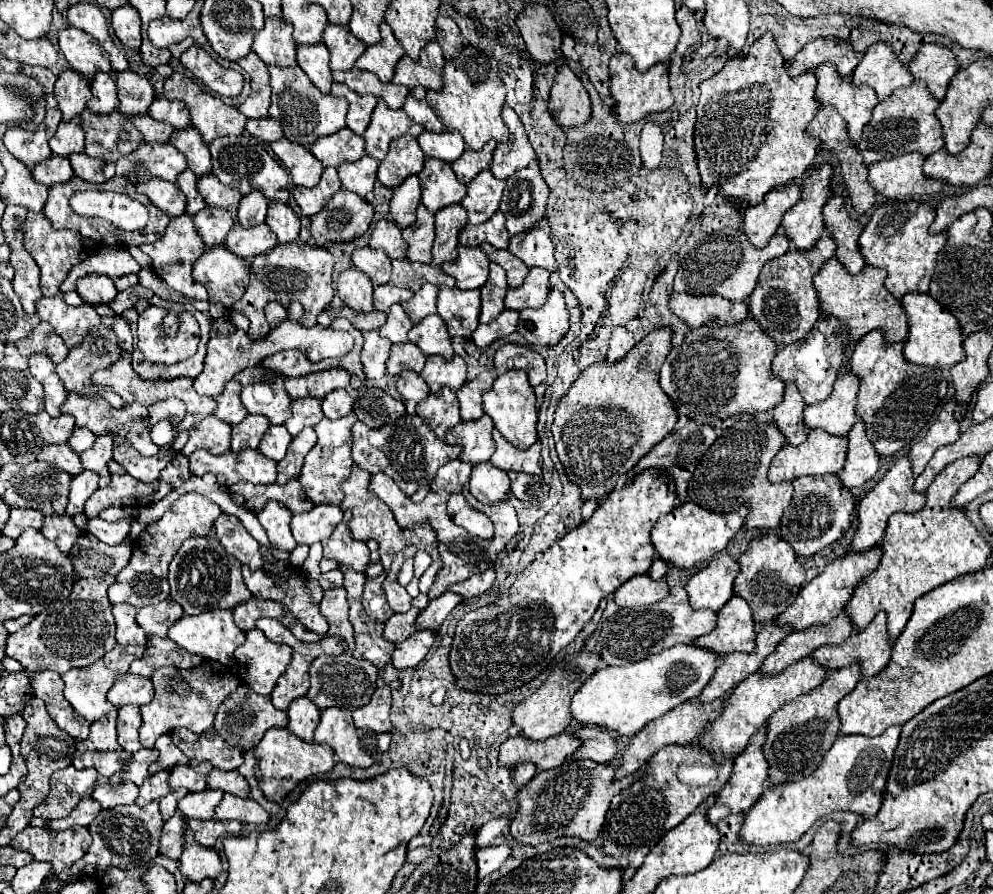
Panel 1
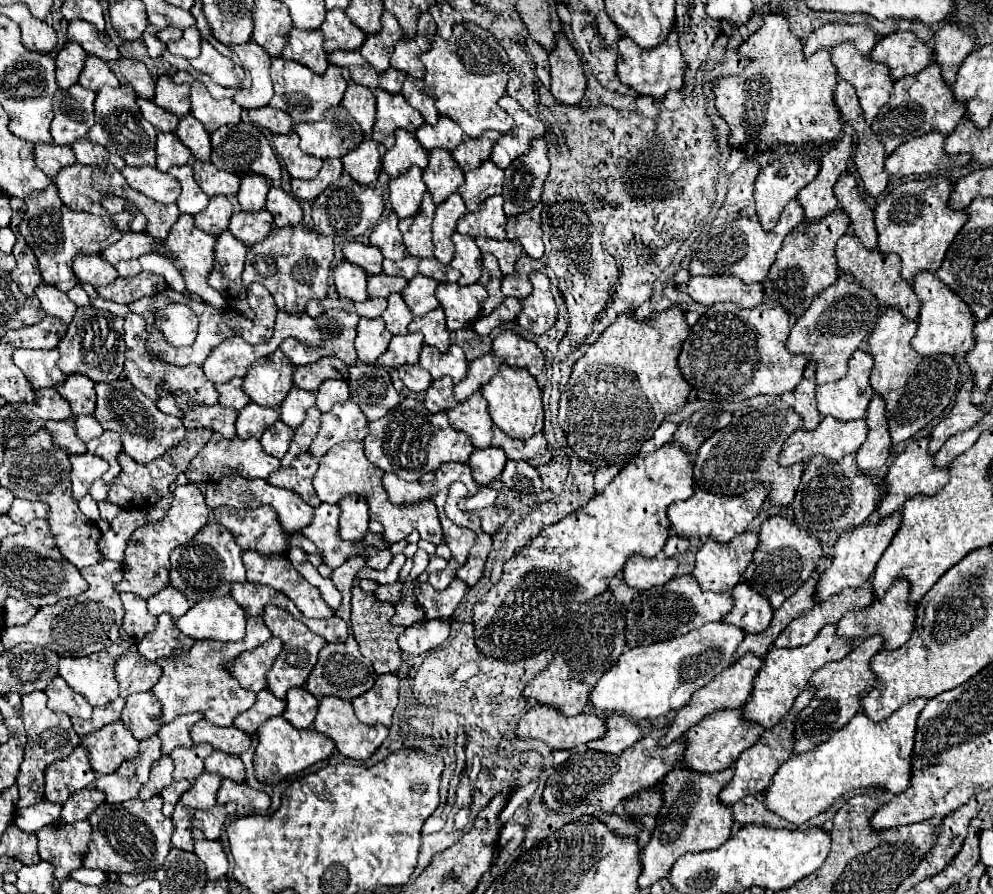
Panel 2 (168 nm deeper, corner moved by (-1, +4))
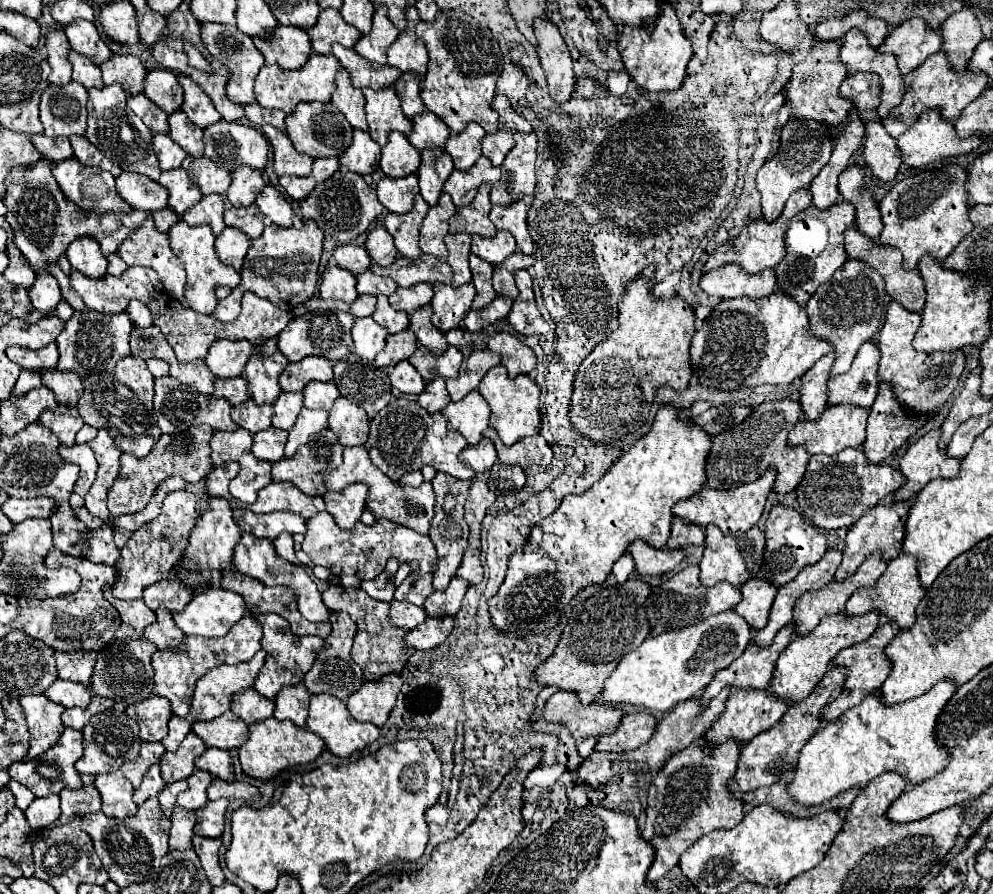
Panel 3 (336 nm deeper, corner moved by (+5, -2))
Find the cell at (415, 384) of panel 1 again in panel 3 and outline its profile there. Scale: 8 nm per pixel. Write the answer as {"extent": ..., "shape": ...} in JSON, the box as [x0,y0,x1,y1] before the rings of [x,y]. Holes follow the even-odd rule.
{"extent":[390,361,426,395],"shape":[[[402,361],[394,365],[390,373],[390,381],[392,381],[392,387],[400,389],[406,395],[420,395],[426,385],[422,375],[414,369],[414,365],[410,365],[410,361]]]}

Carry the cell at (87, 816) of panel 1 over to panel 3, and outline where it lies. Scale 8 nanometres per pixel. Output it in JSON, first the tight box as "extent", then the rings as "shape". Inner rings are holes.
{"extent":[60,785,100,823],"shape":[[[84,785],[80,789],[62,789],[62,815],[60,823],[66,823],[74,817],[84,817],[86,813],[100,811],[100,793],[94,785]]]}

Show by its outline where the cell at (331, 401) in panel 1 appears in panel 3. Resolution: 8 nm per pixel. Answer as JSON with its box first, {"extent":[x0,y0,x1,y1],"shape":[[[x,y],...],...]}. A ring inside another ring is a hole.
{"extent":[302,381,340,411],"shape":[[[320,381],[308,383],[306,389],[302,391],[302,395],[304,395],[304,407],[308,407],[308,409],[326,409],[326,411],[340,397],[338,387],[334,383],[320,383]]]}

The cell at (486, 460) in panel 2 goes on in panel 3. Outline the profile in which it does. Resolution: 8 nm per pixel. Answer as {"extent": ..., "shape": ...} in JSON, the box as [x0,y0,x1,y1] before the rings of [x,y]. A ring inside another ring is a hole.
{"extent":[460,437,496,473],"shape":[[[482,437],[482,441],[476,447],[466,447],[460,453],[460,461],[474,473],[490,471],[492,465],[496,463],[496,447],[488,437]]]}

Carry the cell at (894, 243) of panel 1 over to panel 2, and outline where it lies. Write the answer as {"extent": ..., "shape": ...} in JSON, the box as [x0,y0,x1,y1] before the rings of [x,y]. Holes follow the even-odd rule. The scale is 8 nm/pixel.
{"extent":[874,175,968,283],"shape":[[[944,175],[932,179],[914,179],[896,185],[874,209],[878,229],[878,249],[882,253],[896,253],[902,259],[902,277],[912,283],[918,271],[936,273],[944,261],[944,255],[968,221],[966,211],[954,211],[948,207],[952,193],[952,181]]]}

